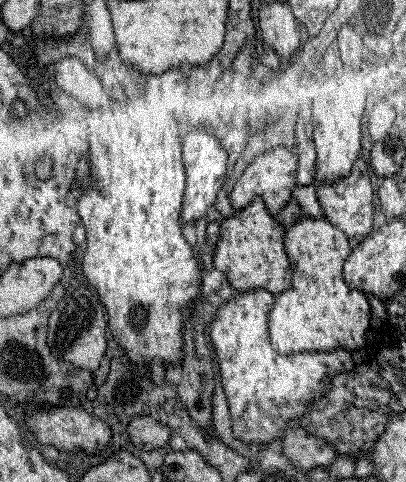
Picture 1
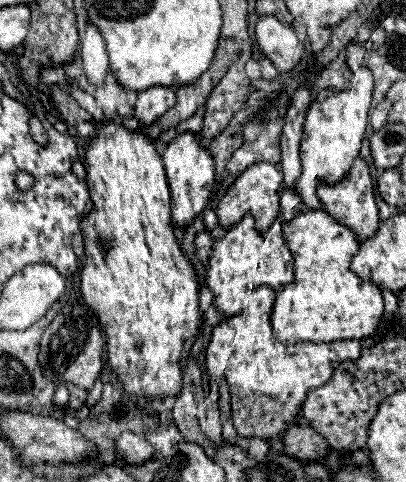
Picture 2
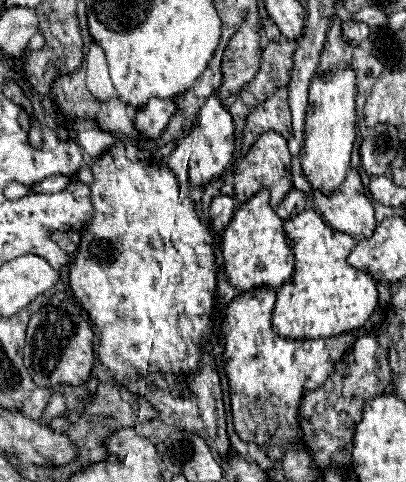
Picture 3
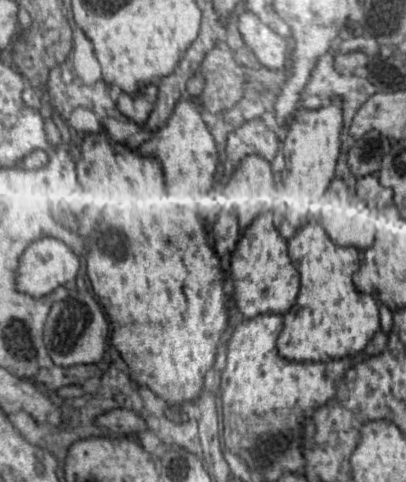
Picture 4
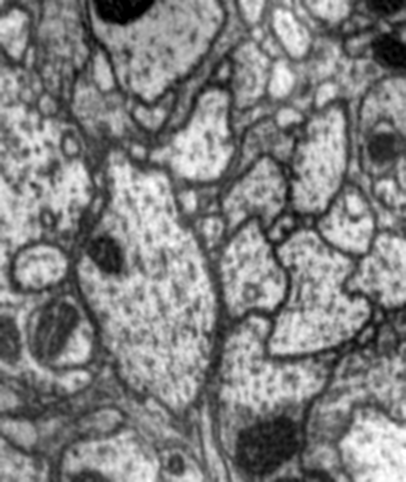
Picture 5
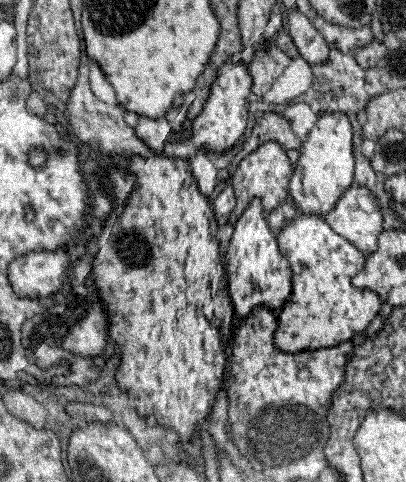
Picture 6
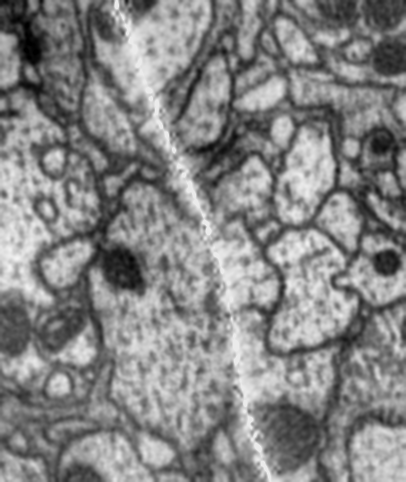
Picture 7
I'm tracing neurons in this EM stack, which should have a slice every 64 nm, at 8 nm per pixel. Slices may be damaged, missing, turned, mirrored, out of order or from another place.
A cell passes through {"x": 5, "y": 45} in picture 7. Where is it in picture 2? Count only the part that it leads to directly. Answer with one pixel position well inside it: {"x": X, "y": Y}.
{"x": 9, "y": 27}

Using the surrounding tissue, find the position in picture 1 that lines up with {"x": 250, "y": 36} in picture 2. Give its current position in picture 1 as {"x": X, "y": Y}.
{"x": 257, "y": 25}

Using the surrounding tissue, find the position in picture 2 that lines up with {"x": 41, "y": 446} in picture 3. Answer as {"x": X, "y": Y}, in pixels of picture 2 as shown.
{"x": 44, "y": 439}

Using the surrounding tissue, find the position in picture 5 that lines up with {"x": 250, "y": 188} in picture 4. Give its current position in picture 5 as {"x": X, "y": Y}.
{"x": 262, "y": 182}

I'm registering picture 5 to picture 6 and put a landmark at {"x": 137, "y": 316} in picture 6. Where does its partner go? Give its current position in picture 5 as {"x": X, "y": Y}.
{"x": 121, "y": 322}

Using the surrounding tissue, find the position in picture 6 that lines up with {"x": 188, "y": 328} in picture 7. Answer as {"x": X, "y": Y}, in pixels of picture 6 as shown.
{"x": 195, "y": 316}

